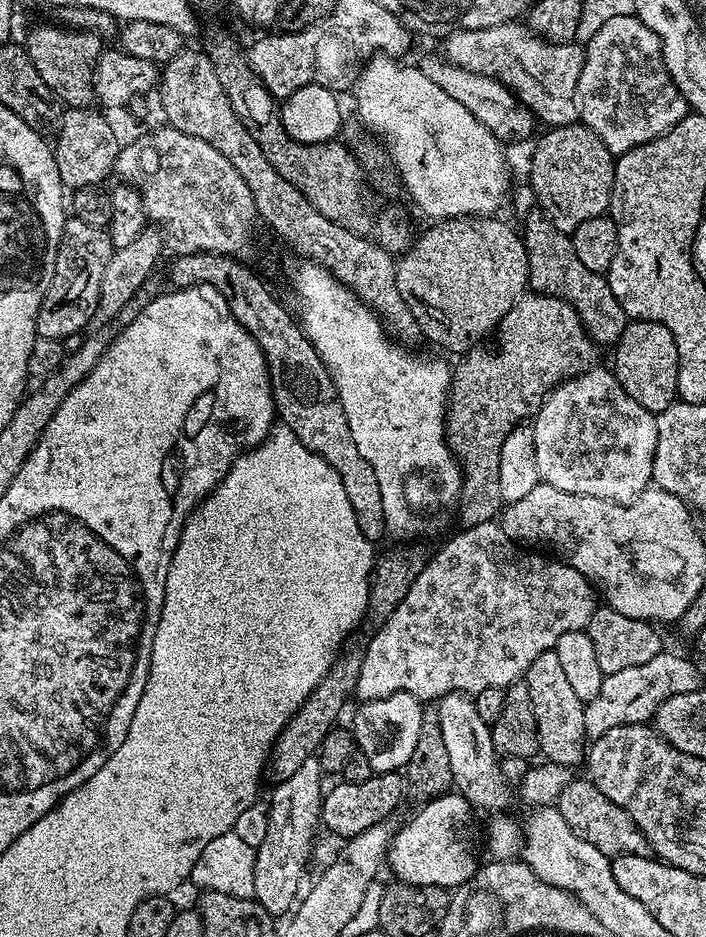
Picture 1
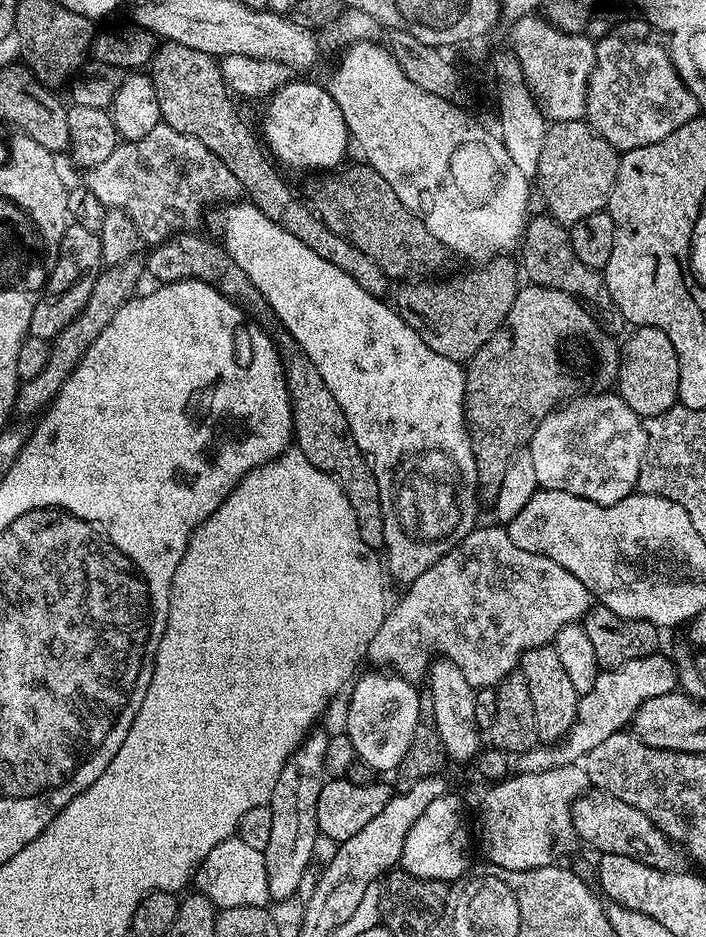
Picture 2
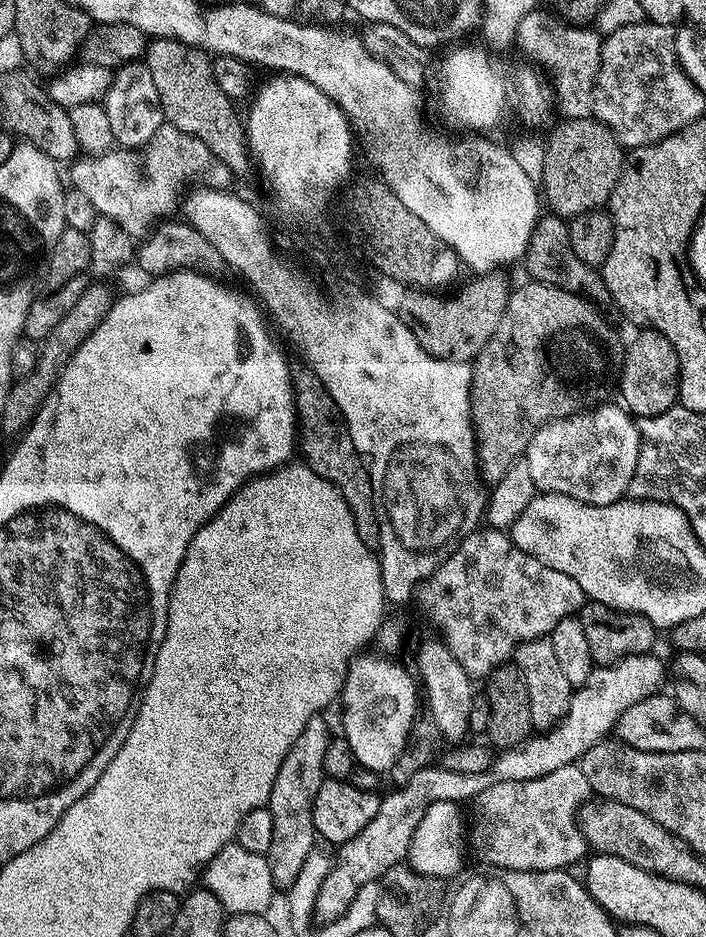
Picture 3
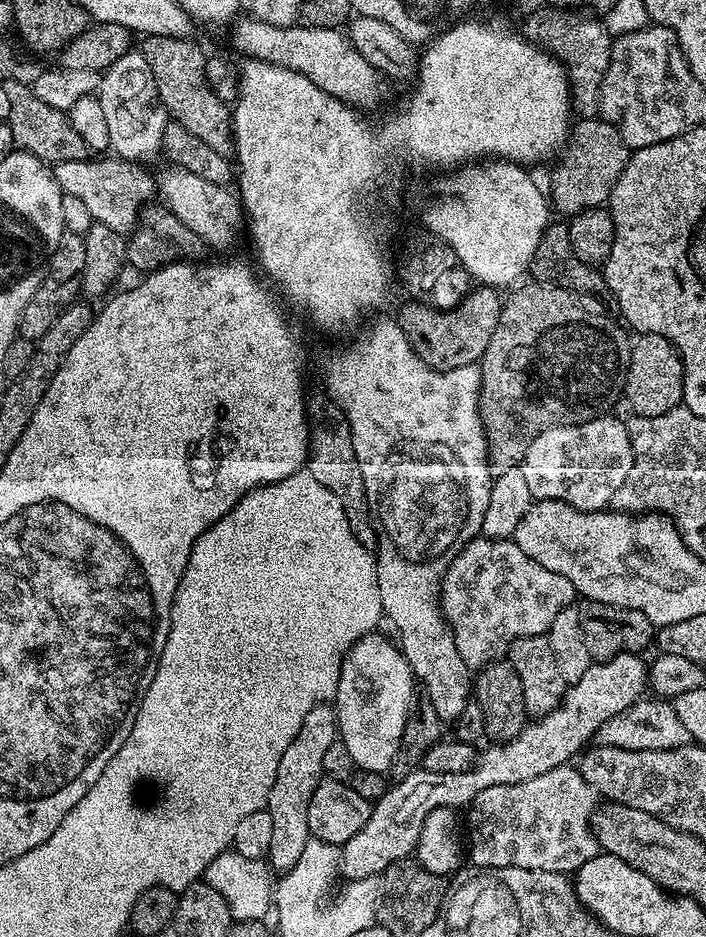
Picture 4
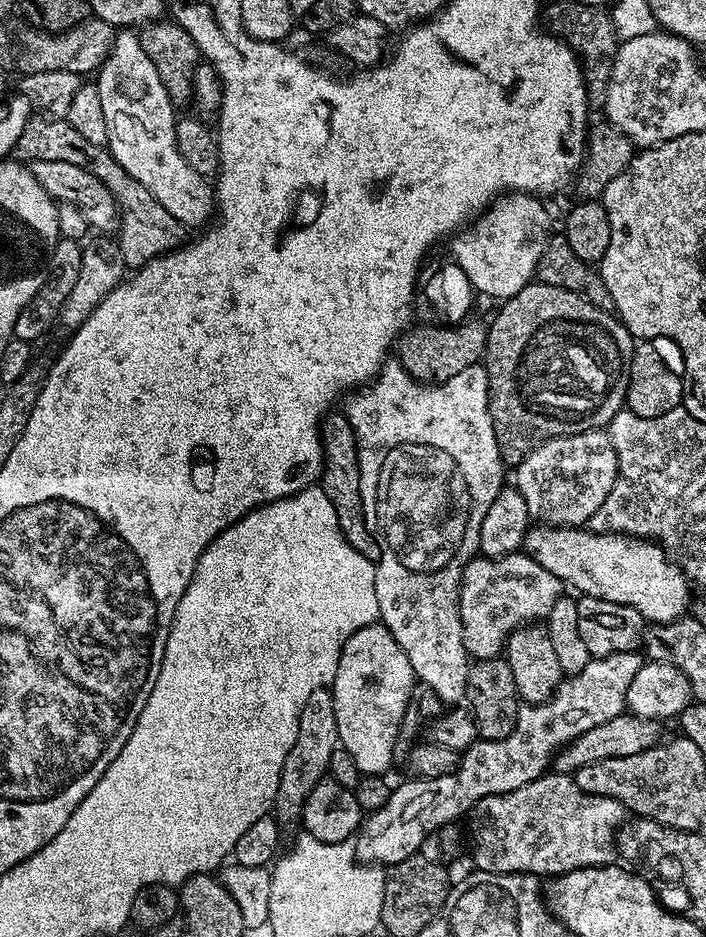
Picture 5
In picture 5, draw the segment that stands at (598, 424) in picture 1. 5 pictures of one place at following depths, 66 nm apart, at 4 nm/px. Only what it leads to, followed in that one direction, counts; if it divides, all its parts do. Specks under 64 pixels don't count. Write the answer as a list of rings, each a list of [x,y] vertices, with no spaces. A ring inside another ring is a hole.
[[[591,428],[537,444],[524,461],[515,465],[514,472],[514,487],[526,498],[529,517],[560,526],[584,526],[598,506],[606,502],[606,494],[610,494],[616,481],[618,458],[607,431]]]

